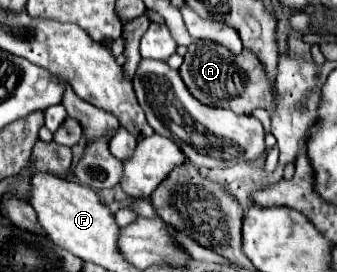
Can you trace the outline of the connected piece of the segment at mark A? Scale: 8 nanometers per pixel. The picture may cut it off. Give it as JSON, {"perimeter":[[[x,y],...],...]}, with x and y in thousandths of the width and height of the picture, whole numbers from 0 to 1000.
{"perimeter":[[[576,151],[558,173],[540,246],[528,254],[558,335],[605,386],[682,401],[706,423],[730,423],[760,393],[813,401],[819,393],[819,335],[801,320],[777,232],[742,188],[718,188],[712,202],[688,202],[665,173],[629,151]]]}

